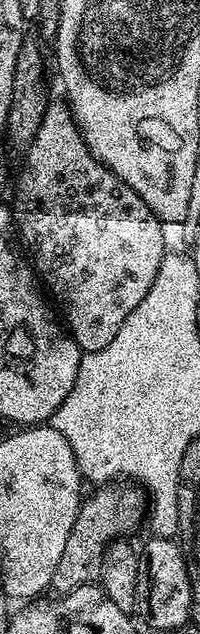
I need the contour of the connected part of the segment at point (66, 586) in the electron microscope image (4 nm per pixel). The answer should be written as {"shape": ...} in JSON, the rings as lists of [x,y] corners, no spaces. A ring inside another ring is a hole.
{"shape":[[[113,481],[108,485],[98,486],[94,490],[97,492],[82,502],[75,517],[75,525],[71,525],[71,537],[67,537],[67,545],[63,548],[63,557],[59,557],[59,565],[55,569],[55,577],[51,584],[54,592],[64,593],[74,591],[76,587],[96,584],[101,578],[105,548],[114,541],[129,537],[140,523],[142,526],[146,522],[146,492],[140,486],[121,483]]]}

